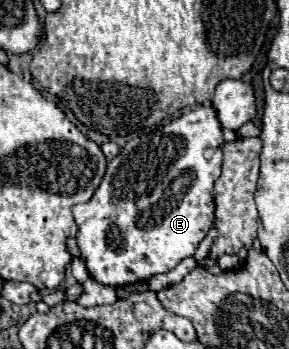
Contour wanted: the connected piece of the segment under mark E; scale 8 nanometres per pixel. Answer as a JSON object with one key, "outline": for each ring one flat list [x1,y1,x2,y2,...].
{"outline":[[196,107,192,109,190,113,174,119,172,123,152,131,152,133,146,133,146,135,140,135,132,141,128,141,122,151,112,159,108,161,108,167,106,167,106,175,100,183,100,187,96,189,96,193,92,195,90,201,86,203,80,203,76,207,72,207,74,211,74,219,78,223,78,247,82,251,82,259,90,271,90,277,104,283,104,285,112,285,112,287,122,287,122,285,128,285,128,283,138,283,138,281,148,281,152,275,156,273,166,273,170,269,174,269,182,259,186,257,192,257,198,243,208,235,212,223,214,223,214,199,212,199,212,189,214,189,214,181,220,177,220,167,222,167,222,127,220,127,220,121,218,121,218,115,216,115,216,109,214,107]]}

